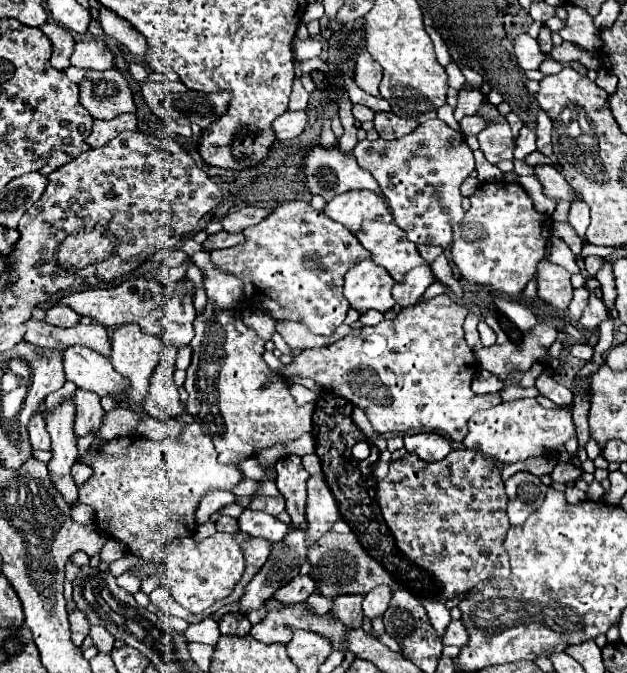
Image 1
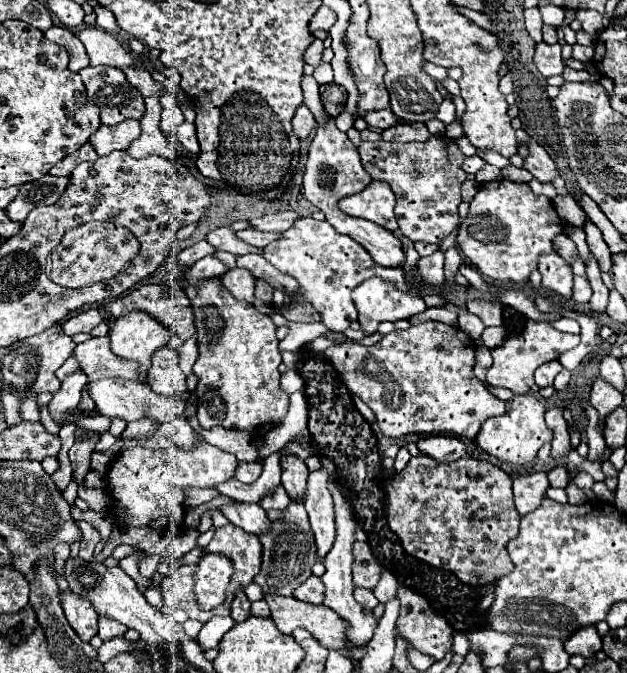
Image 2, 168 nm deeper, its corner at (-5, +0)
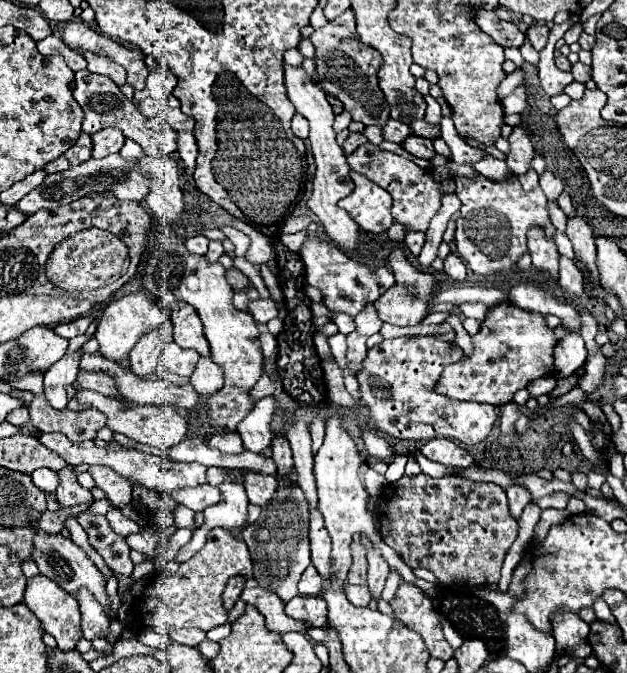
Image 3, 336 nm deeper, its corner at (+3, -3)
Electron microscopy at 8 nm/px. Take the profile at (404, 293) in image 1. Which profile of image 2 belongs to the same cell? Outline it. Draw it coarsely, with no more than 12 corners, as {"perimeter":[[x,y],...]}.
{"perimeter":[[443,253],[421,257],[417,275],[425,285],[443,285]]}

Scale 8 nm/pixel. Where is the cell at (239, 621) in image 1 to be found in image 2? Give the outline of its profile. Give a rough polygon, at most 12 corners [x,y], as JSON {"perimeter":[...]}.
{"perimeter":[[243,591],[235,593],[231,619],[245,621],[249,613],[249,599]]}

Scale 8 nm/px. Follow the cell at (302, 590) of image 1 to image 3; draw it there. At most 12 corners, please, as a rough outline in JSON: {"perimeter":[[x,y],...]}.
{"perimeter":[[295,596],[285,612],[311,628],[327,626],[321,598]]}

